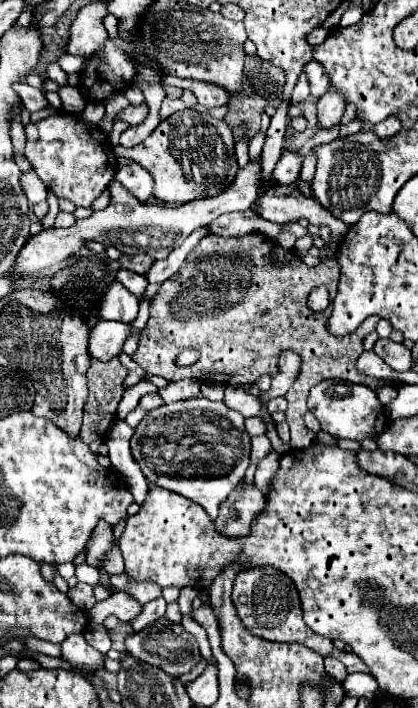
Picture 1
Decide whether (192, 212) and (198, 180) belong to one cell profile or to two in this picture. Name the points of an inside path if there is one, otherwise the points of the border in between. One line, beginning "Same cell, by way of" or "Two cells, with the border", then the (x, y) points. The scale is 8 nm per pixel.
Two cells, with the border (154, 201), (159, 203), (159, 205), (178, 207), (192, 200), (219, 196), (232, 184), (239, 168)

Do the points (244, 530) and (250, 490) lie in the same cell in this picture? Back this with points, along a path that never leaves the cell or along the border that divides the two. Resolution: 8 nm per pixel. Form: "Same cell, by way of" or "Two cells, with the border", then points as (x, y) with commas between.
Same cell, by way of (245, 510)

